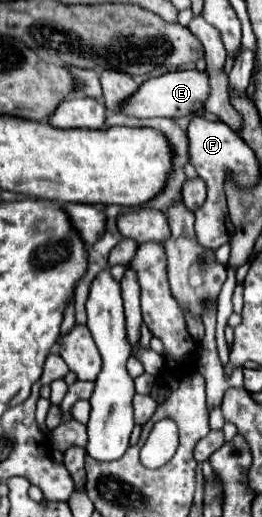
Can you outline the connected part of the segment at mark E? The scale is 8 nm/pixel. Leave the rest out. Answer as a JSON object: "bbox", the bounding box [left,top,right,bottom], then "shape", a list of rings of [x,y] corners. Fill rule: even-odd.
{"bbox":[121,70,209,118],"shape":[[[175,70],[167,72],[163,76],[155,76],[145,80],[137,92],[133,92],[123,104],[121,112],[127,116],[137,116],[137,118],[155,118],[155,116],[165,116],[165,118],[183,118],[193,112],[199,112],[203,108],[203,102],[209,94],[209,84],[207,84],[207,74],[197,72],[197,70]]]}

